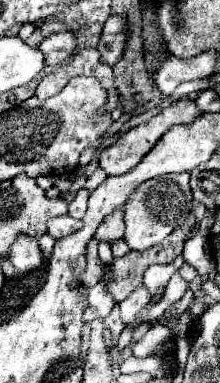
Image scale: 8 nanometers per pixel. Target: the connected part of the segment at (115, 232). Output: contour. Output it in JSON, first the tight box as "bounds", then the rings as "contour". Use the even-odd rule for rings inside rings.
{"bounds":[94,210,124,244],"contour":[[[116,210],[112,212],[110,216],[106,216],[102,220],[102,224],[98,226],[96,234],[94,234],[94,240],[98,242],[108,242],[108,244],[114,244],[116,240],[122,240],[124,238],[124,212],[122,210]]]}

